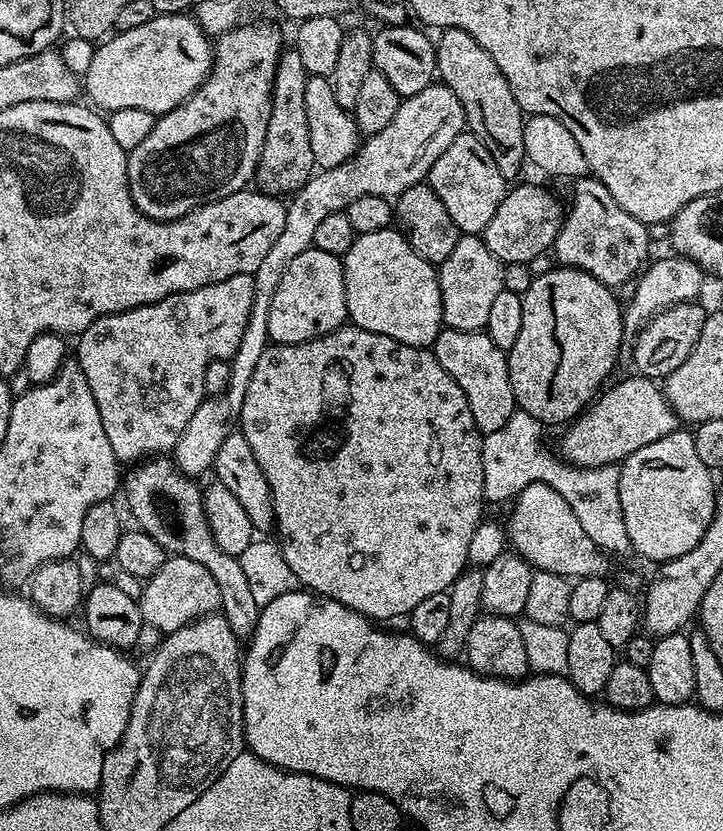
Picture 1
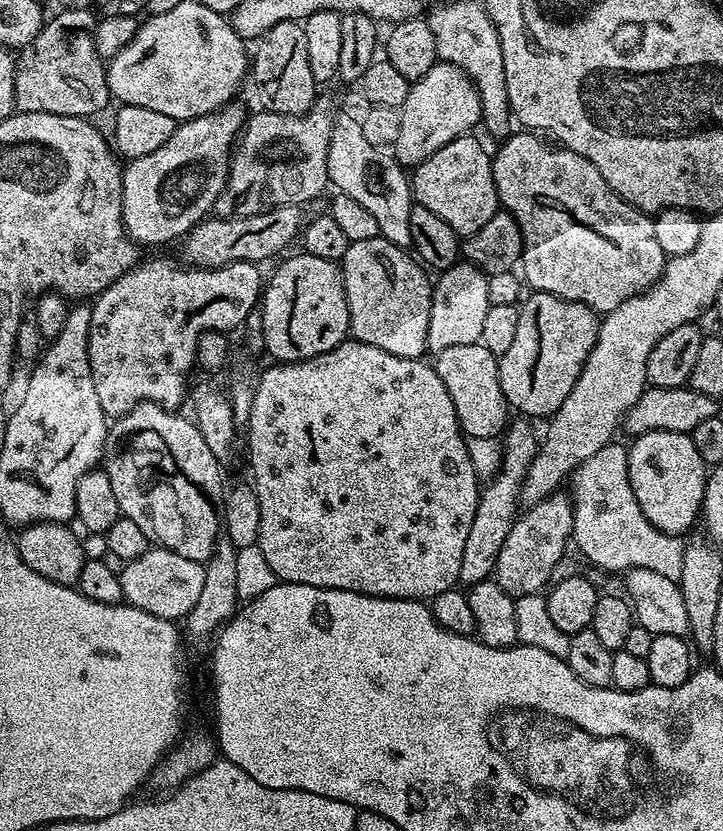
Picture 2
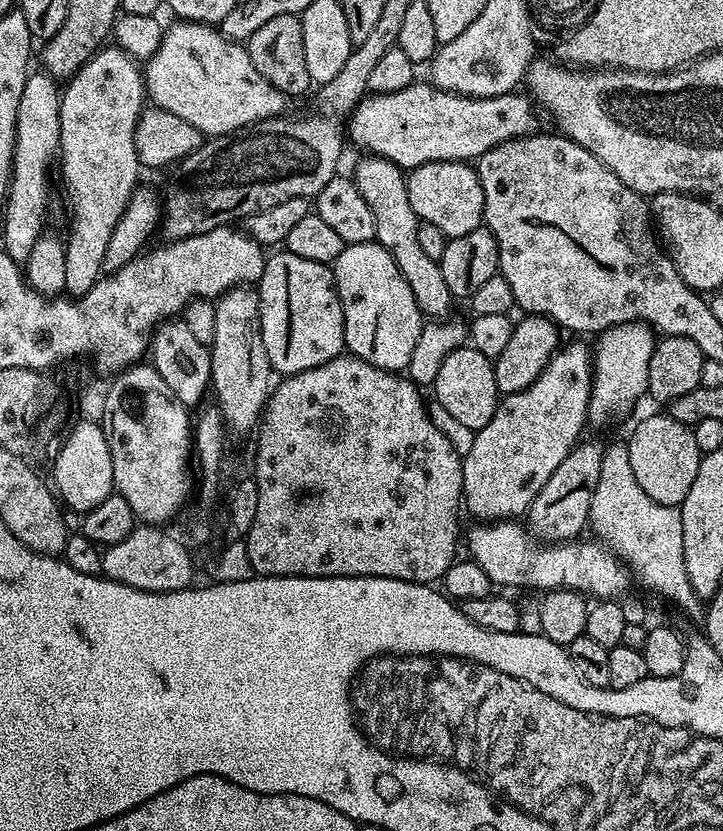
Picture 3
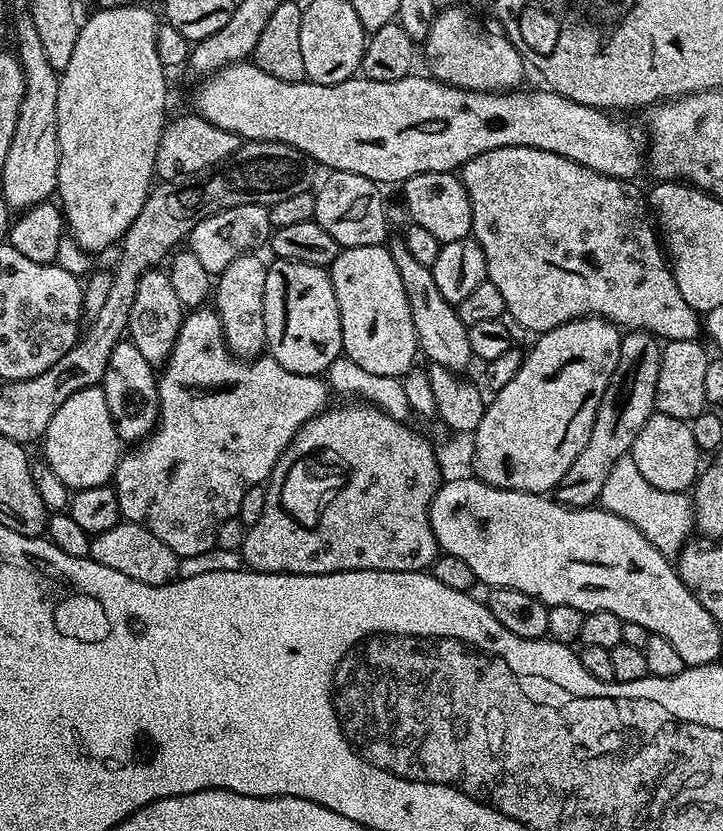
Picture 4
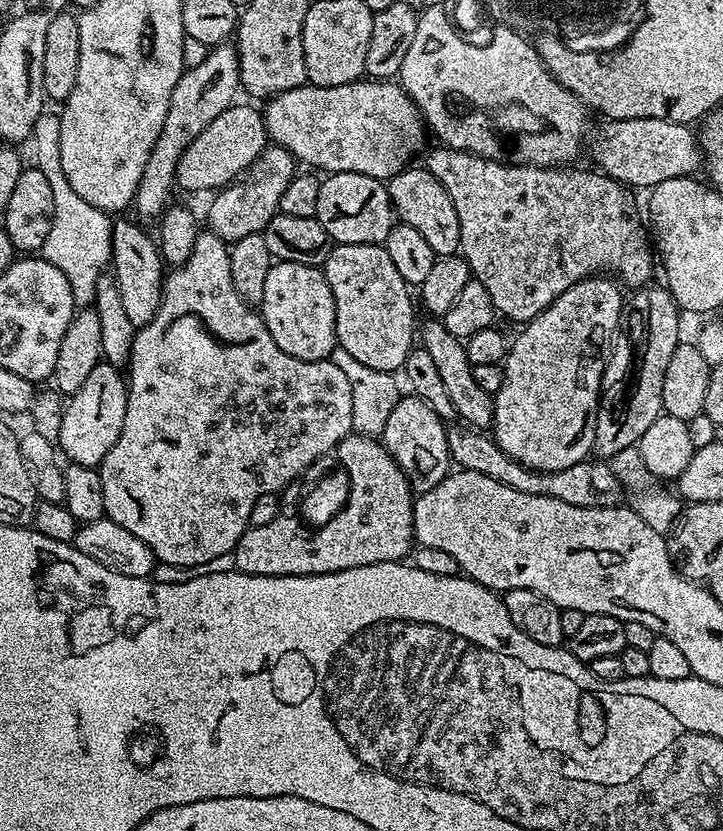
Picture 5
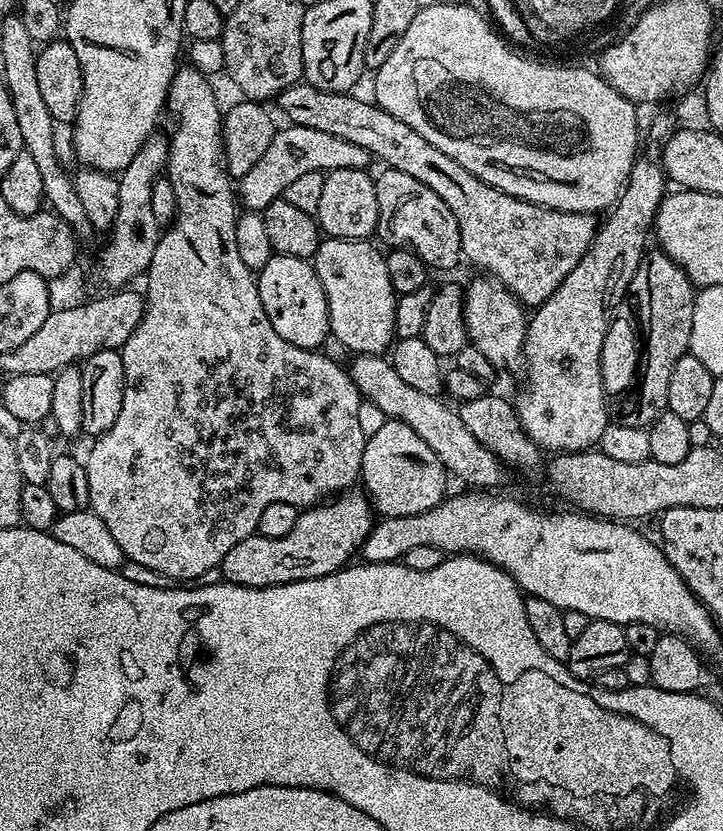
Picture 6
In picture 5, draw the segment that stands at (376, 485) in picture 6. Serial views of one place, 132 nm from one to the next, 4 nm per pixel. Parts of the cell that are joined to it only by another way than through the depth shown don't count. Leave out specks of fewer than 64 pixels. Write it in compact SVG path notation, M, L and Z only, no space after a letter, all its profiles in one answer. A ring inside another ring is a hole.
M411 394L401 395L394 410L390 410L390 418L386 418L386 426L382 429L382 443L384 449L394 458L394 462L398 462L398 466L406 474L413 493L430 490L448 477L448 434L445 421L438 414L434 414L434 410L430 410L430 406L422 402L422 398Z

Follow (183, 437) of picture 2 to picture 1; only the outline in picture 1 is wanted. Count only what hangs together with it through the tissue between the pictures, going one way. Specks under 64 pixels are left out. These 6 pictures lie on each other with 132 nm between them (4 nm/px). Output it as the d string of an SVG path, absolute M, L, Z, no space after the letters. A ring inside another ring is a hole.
M152 458L133 465L125 473L122 492L126 494L126 502L138 522L139 531L150 534L150 538L154 538L154 542L158 542L165 553L189 556L191 560L210 570L210 575L218 585L219 611L226 622L230 622L230 630L234 630L238 638L250 638L258 626L262 606L254 602L239 559L226 554L218 546L218 542L214 542L214 534L210 534L204 513L204 494L201 485L196 484L199 483L193 477L178 471L171 459Z

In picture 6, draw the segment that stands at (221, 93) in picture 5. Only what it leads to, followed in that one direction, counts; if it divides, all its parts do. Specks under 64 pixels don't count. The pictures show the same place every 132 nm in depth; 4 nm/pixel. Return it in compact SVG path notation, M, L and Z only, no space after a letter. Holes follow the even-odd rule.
M153 134L146 138L142 150L134 154L134 159L130 166L123 168L118 174L118 214L112 227L110 235L107 237L108 245L100 252L100 276L109 285L112 290L120 290L131 282L135 276L143 277L150 266L150 258L154 258L154 249L157 248L158 242L162 235L162 225L158 218L154 218L153 203L150 202L150 190L154 190L154 181L161 179L162 173L168 166L168 142L167 135Z

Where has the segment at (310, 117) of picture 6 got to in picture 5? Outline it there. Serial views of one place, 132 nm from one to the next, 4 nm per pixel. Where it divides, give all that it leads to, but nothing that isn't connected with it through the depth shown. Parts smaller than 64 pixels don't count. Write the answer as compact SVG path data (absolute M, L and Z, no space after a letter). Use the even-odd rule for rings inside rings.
M435 147L427 149L423 167L434 174L446 194L450 194L450 202L454 202L454 210L458 210L459 255L468 261L472 279L490 290L490 302L494 302L503 319L505 316L508 320L517 320L517 325L523 326L551 306L558 294L589 276L615 274L621 285L629 284L632 288L642 287L651 278L654 252L641 205L639 208L632 197L635 196L633 189L599 170L583 172L576 168L580 166L539 168L533 164L510 164L459 152L457 148Z

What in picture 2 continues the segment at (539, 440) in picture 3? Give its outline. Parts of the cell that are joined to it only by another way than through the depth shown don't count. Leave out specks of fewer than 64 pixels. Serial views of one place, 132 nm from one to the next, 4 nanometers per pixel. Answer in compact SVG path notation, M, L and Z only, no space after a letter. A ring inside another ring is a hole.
M513 419L503 433L500 471L481 487L478 510L474 514L474 523L470 526L470 535L466 537L462 567L458 569L461 585L477 584L495 573L498 550L502 550L502 542L506 542L506 534L510 534L512 524L517 518L520 487L537 452L538 436L532 433L532 428L528 424L531 423L527 419Z

